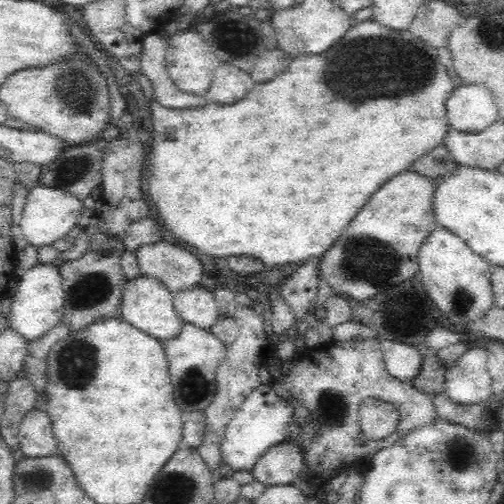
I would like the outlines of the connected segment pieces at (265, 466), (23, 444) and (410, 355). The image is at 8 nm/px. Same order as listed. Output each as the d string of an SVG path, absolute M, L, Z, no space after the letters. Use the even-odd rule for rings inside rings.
M290 442L284 446L276 446L264 453L251 468L253 480L264 486L293 485L296 481L306 480L306 462L302 450L297 444Z
M34 408L19 424L17 439L23 458L48 458L57 454L53 426L43 408Z
M380 339L379 341L385 369L390 376L400 382L412 383L420 374L424 355L416 346L409 346L394 340Z

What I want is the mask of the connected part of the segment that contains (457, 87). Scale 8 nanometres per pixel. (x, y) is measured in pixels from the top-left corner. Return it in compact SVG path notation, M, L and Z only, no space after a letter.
M454 83L443 103L447 123L458 130L485 129L499 119L493 94L480 83Z

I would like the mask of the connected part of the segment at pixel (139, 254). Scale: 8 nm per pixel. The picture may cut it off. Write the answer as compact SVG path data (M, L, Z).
M162 240L144 244L134 251L140 276L154 278L171 296L198 286L202 266L189 251Z

